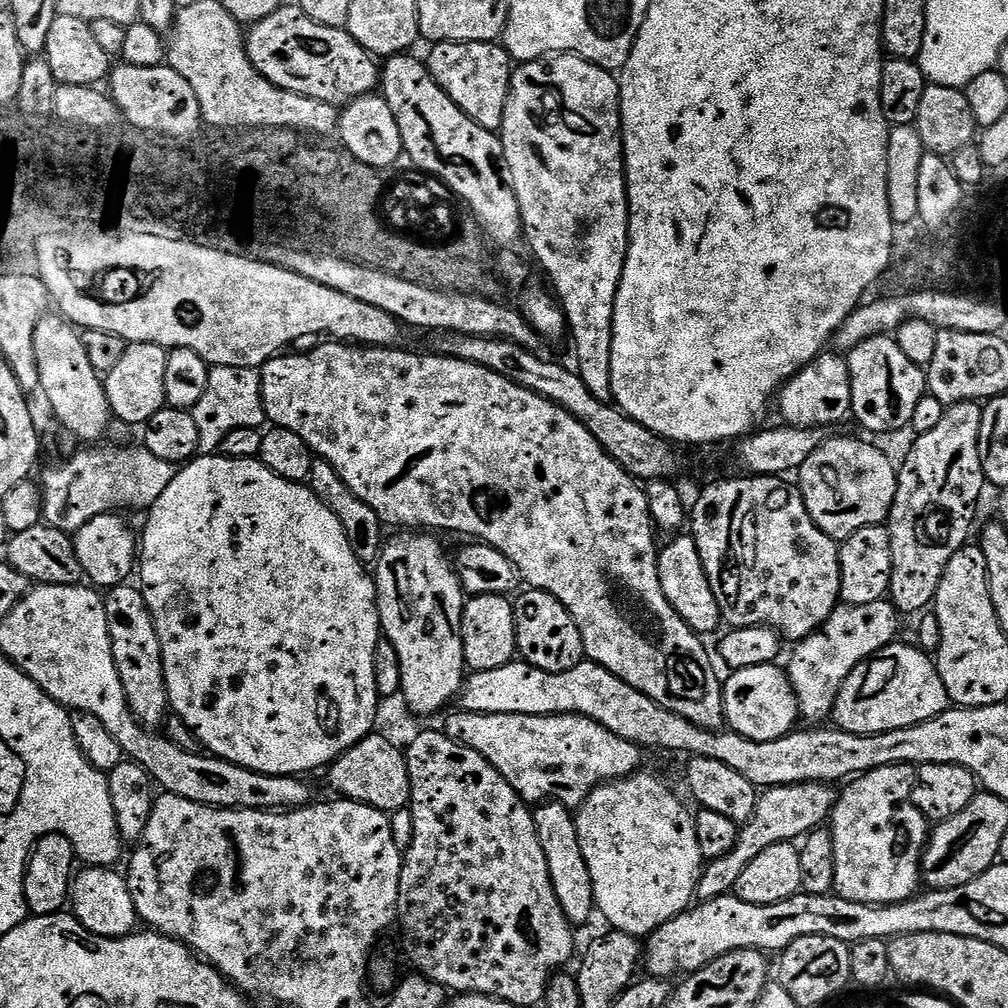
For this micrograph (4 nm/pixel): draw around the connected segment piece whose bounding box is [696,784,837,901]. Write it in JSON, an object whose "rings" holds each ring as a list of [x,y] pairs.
{"rings":[[[787,784],[761,791],[754,814],[740,828],[734,850],[722,858],[707,861],[700,873],[700,881],[696,883],[696,896],[706,901],[729,895],[735,889],[742,870],[746,870],[746,866],[754,862],[762,850],[775,844],[799,841],[821,827],[831,817],[832,807],[836,804],[837,793],[832,790],[826,784]]]}

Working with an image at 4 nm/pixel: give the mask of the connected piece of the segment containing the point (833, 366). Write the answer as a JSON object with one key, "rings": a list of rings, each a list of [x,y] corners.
{"rings":[[[821,354],[797,372],[778,393],[780,416],[790,428],[822,428],[849,419],[852,410],[852,383],[848,361],[843,355]]]}

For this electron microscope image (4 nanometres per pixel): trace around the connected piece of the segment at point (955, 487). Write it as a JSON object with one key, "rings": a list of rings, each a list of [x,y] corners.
{"rings":[[[977,401],[949,404],[942,422],[934,430],[916,436],[904,465],[899,465],[896,497],[886,521],[892,551],[888,596],[897,613],[923,613],[927,609],[924,607],[935,601],[950,558],[969,543],[972,511],[986,489],[978,450],[981,428],[982,407]]]}

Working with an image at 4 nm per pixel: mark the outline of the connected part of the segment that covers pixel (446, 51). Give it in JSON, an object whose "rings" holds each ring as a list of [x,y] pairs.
{"rings":[[[499,43],[438,44],[426,56],[428,71],[442,90],[478,126],[499,133],[504,121],[504,107],[512,85],[514,61]]]}

